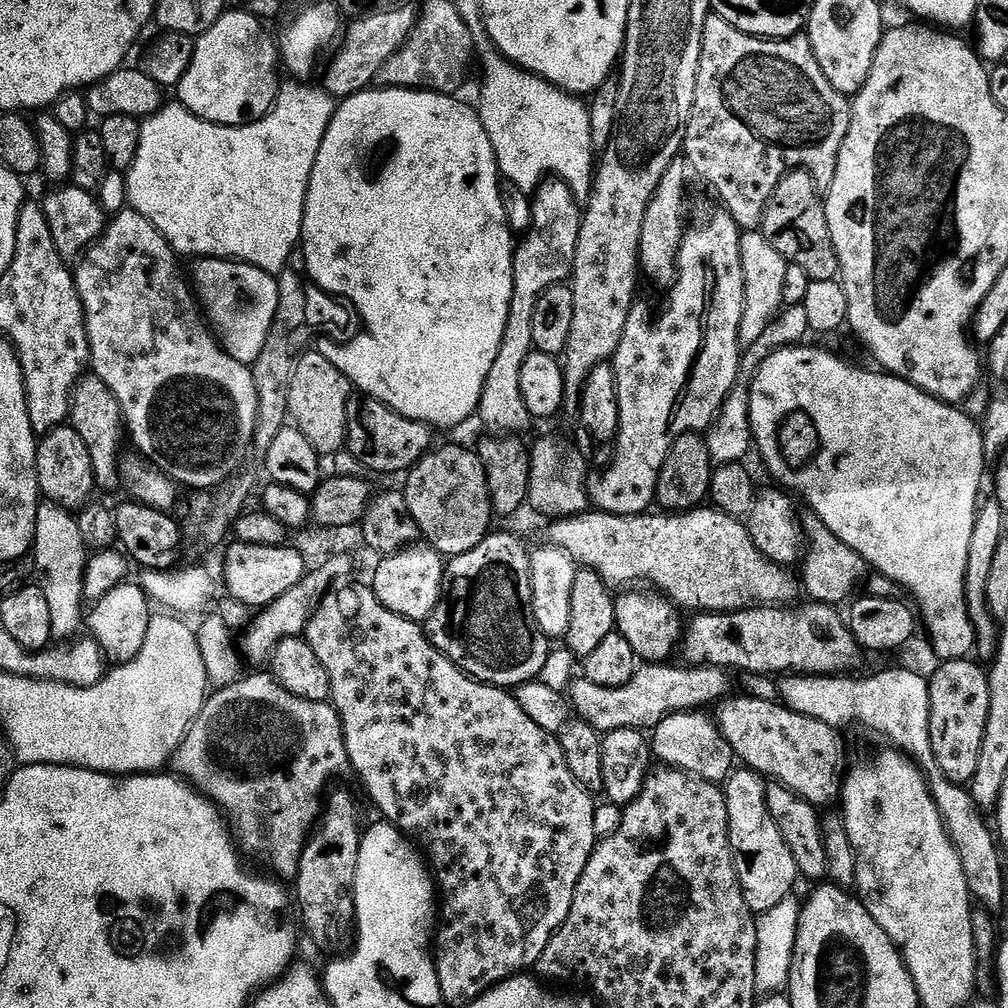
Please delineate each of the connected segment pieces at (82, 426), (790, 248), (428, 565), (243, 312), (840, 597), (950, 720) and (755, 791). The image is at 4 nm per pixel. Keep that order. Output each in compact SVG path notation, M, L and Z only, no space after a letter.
M85 374L80 377L72 394L72 411L70 413L70 426L82 434L82 442L86 442L86 450L90 450L90 462L94 466L97 489L112 488L121 483L120 475L120 443L126 440L126 425L124 411L118 406L118 398L94 374Z
M797 170L789 172L769 198L762 217L762 233L770 246L785 257L788 264L802 266L809 278L836 280L840 259L832 241L828 225L829 209L820 201L821 189L810 173Z
M409 546L383 557L370 579L372 592L394 614L407 620L426 622L446 595L446 560L431 546Z
M205 256L195 261L196 269L190 272L190 280L194 285L195 295L202 305L202 311L215 337L225 350L238 362L252 366L262 354L274 326L275 314L278 312L277 277L266 270L258 270L258 266L245 264L242 260L220 260L217 256Z
M805 511L802 523L806 537L806 551L802 556L802 565L804 564L802 588L806 596L808 592L807 599L833 606L840 606L843 600L851 601L857 595L856 587L863 582L864 575L870 572L870 566L862 558L862 554L858 554L858 550L850 550L850 546L846 546L846 542L842 542L838 534L829 530L826 522L822 522L822 518L818 518L815 512Z
M972 658L946 660L939 665L928 681L930 742L933 744L934 757L946 778L952 783L963 786L971 785L978 770L991 704L984 704L984 708L976 708L976 712L960 712L960 708L952 708L952 700L960 696L960 688L956 688L956 680L960 680L960 684L968 688L968 692L984 692L984 700L991 700L989 673L979 666L981 667Z
M736 770L728 777L722 791L728 807L728 837L736 862L736 875L740 878L744 905L753 914L773 910L783 899L793 895L792 887L798 881L798 873L794 854L790 854L784 833L768 809L765 781L759 772Z

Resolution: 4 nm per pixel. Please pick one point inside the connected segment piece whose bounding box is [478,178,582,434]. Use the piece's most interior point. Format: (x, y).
(546, 257)

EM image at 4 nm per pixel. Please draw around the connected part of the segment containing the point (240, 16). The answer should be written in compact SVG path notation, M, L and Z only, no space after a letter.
M244 8L226 10L218 22L195 39L191 64L177 84L177 101L196 117L216 125L240 127L252 124L267 114L276 102L279 92L280 51L277 41L264 30L263 21Z

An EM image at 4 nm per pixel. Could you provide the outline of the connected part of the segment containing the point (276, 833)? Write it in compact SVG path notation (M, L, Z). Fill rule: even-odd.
M271 674L247 676L225 688L216 688L209 695L170 764L224 813L235 843L245 853L269 864L281 881L295 881L300 875L300 855L310 829L322 812L324 787L350 768L344 727L331 703L298 698Z

